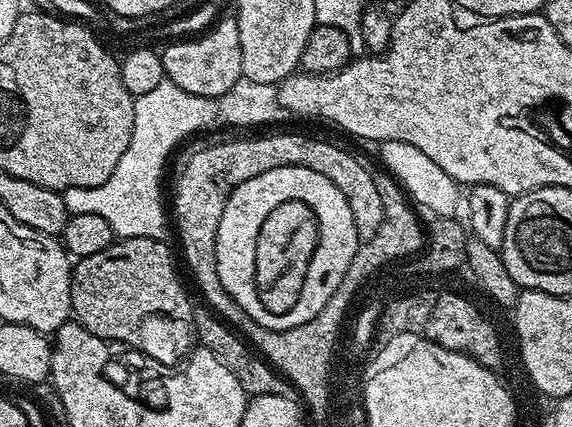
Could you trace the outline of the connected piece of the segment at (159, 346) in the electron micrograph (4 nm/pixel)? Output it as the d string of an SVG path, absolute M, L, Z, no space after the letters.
M144 236L116 239L98 254L76 259L71 273L74 319L97 338L129 342L156 365L178 365L192 351L197 337L193 300L183 289L175 260L177 264L176 253L171 253L167 242Z

